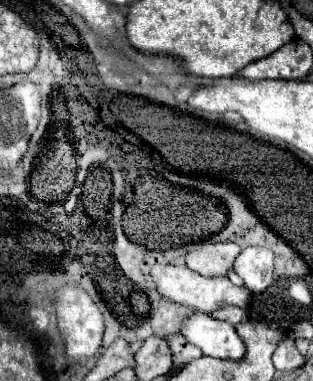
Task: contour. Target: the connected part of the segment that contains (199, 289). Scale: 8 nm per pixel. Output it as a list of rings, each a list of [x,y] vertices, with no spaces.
[[[172,267],[172,269],[152,269],[152,279],[156,281],[164,281],[164,297],[170,299],[172,303],[178,303],[190,311],[198,311],[198,313],[212,313],[218,307],[224,305],[236,305],[246,309],[250,305],[250,291],[246,287],[236,287],[234,283],[230,283],[228,277],[216,277],[216,279],[206,279],[194,271],[190,271],[188,267]]]

